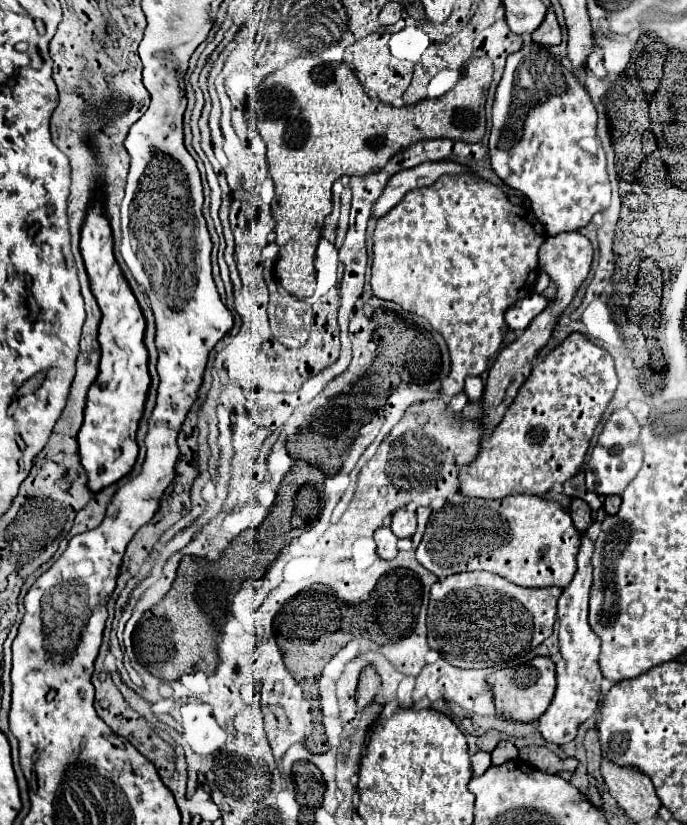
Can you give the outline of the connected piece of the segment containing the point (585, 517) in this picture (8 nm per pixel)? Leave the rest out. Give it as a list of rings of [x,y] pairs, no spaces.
[[[571,499],[569,515],[571,515],[577,531],[581,531],[581,533],[593,523],[593,519],[591,519],[591,507],[583,499]]]

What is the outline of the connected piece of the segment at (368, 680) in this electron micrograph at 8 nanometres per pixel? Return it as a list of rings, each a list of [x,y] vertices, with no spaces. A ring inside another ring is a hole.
[[[365,667],[361,671],[361,679],[357,685],[357,695],[355,695],[357,707],[371,707],[379,687],[381,687],[381,677],[375,671],[375,667]]]

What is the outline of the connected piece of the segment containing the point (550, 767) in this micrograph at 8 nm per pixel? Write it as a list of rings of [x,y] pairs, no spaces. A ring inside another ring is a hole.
[[[523,747],[519,749],[519,759],[525,761],[525,757],[529,757],[529,763],[545,773],[557,773],[563,769],[573,771],[577,767],[577,759],[575,757],[567,757],[565,761],[559,759],[553,751],[545,749],[545,747]]]

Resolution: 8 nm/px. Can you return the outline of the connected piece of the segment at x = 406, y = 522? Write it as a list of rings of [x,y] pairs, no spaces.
[[[397,509],[393,513],[393,523],[391,523],[391,531],[397,535],[397,537],[413,537],[417,529],[417,517],[413,511],[409,509]]]

